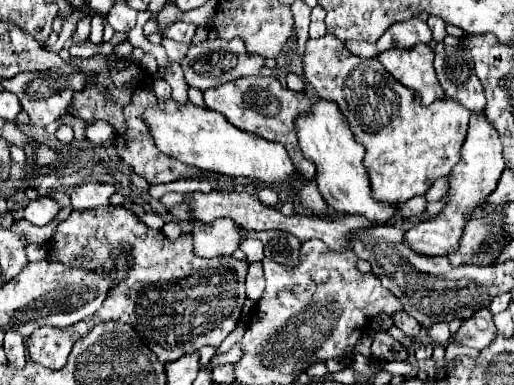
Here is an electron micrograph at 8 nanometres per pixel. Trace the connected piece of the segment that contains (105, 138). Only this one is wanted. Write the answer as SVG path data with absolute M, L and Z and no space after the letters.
M92 122L88 128L86 128L86 140L94 146L100 146L100 144L106 144L106 142L112 142L116 136L116 130L108 124L108 122Z

